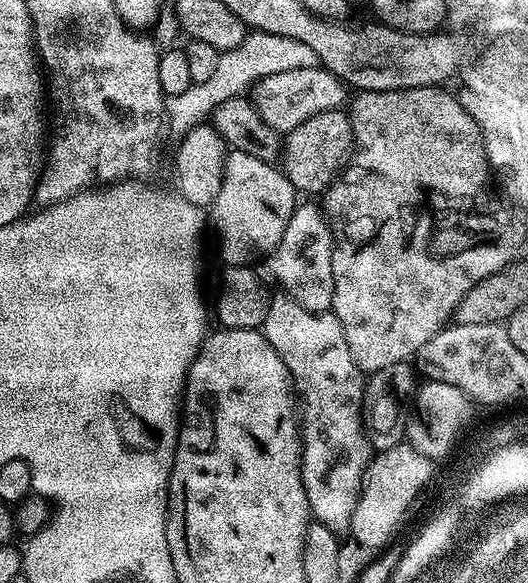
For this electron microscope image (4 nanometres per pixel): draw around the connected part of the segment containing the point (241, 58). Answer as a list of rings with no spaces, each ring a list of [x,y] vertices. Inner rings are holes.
[[[250,31],[236,47],[220,53],[216,69],[208,81],[191,84],[184,93],[164,99],[164,113],[168,127],[175,132],[195,128],[208,121],[214,115],[217,106],[226,99],[244,95],[251,84],[256,85],[259,81],[285,70],[316,65],[318,65],[316,55],[303,42],[268,32]],[[175,120],[179,120],[179,124],[175,124]]]

